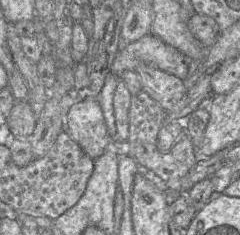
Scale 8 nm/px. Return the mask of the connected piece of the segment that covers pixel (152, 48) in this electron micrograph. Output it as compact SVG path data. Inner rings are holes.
M153 34L124 44L112 62L111 72L120 75L125 70L134 70L139 63L148 63L182 80L190 75L190 61Z

